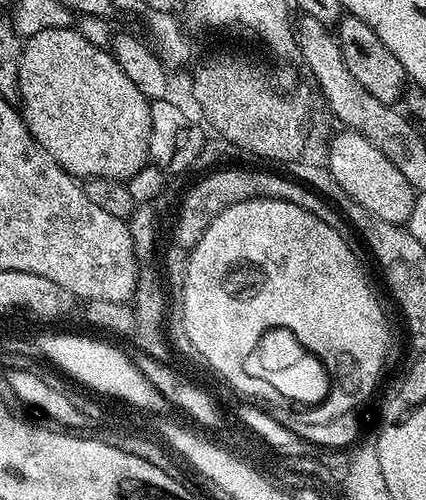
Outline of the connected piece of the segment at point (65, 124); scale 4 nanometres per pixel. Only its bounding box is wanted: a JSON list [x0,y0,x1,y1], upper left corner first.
[17,28,149,180]

